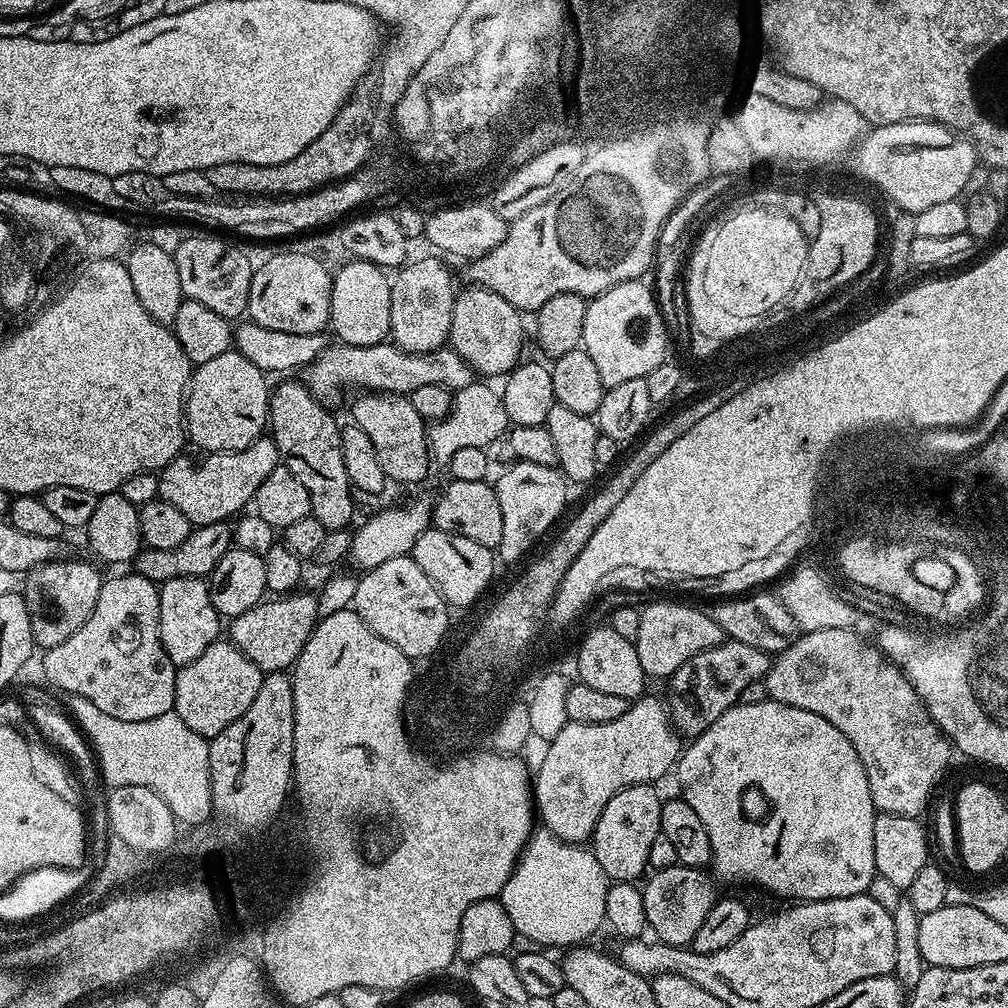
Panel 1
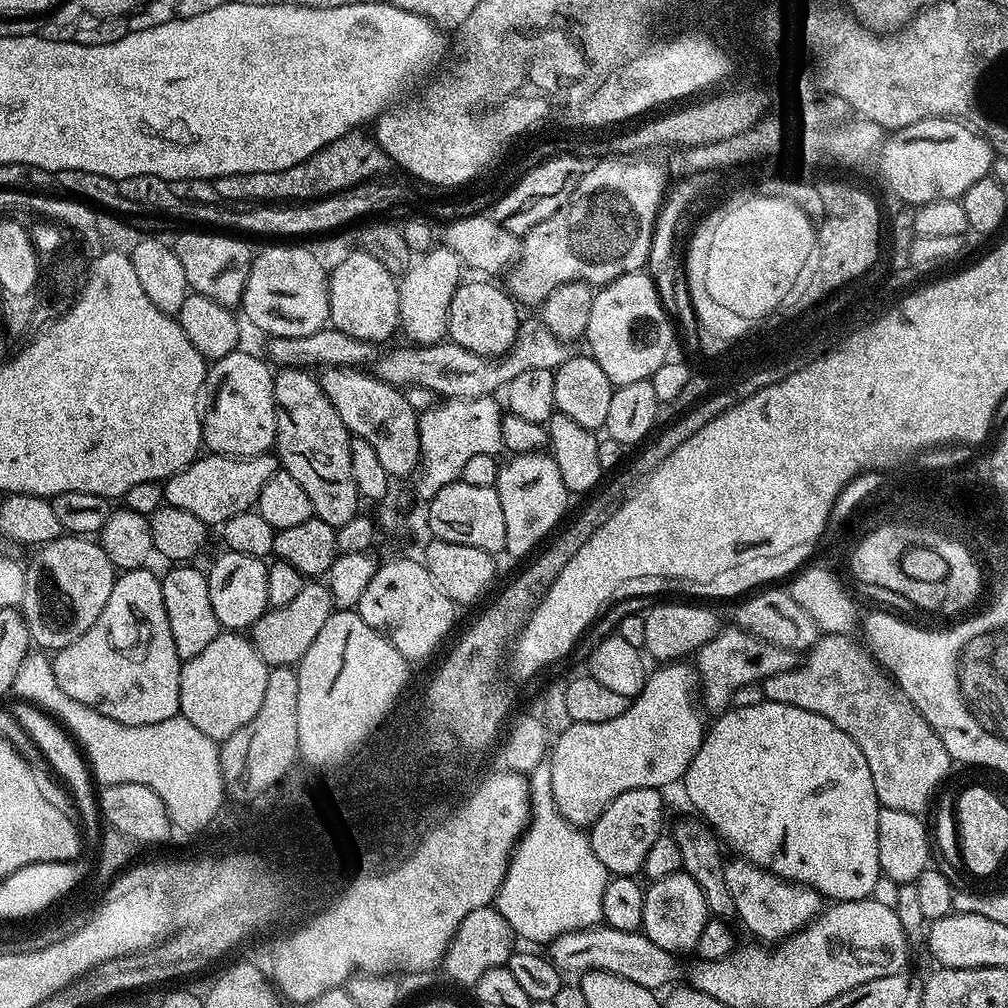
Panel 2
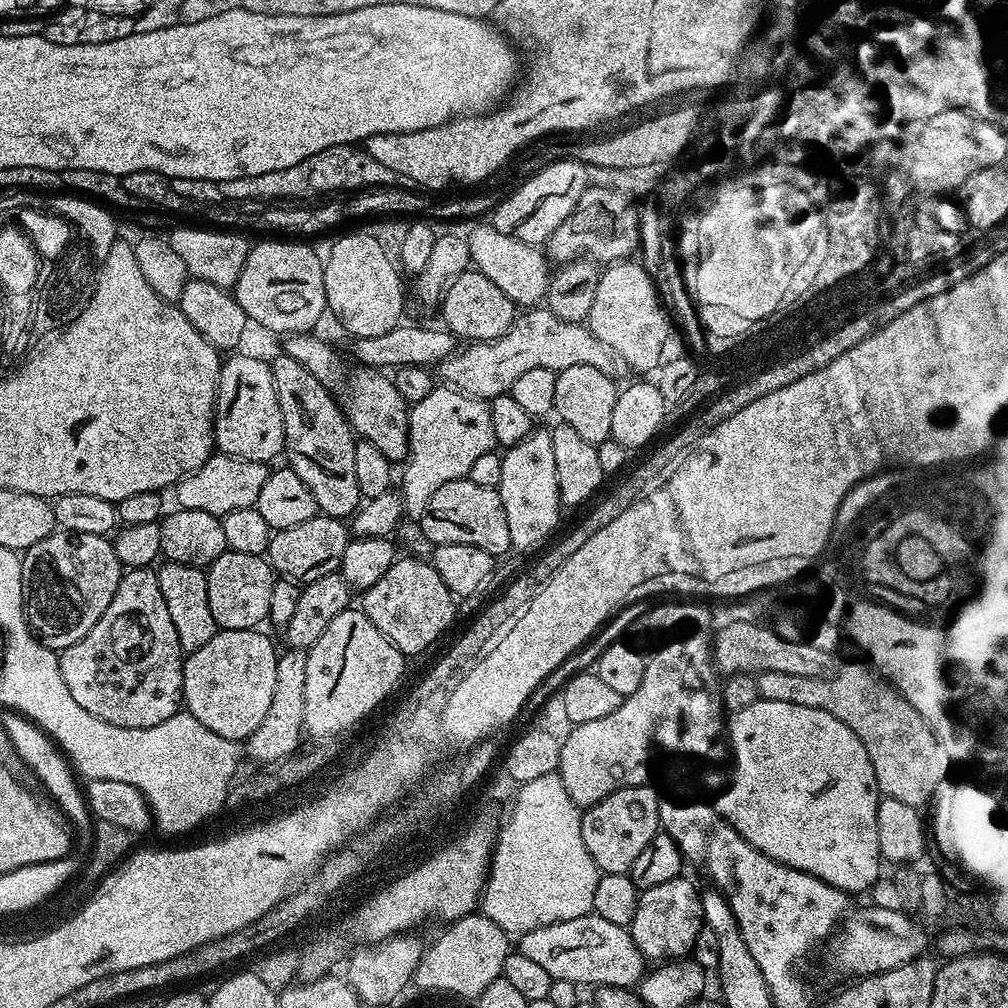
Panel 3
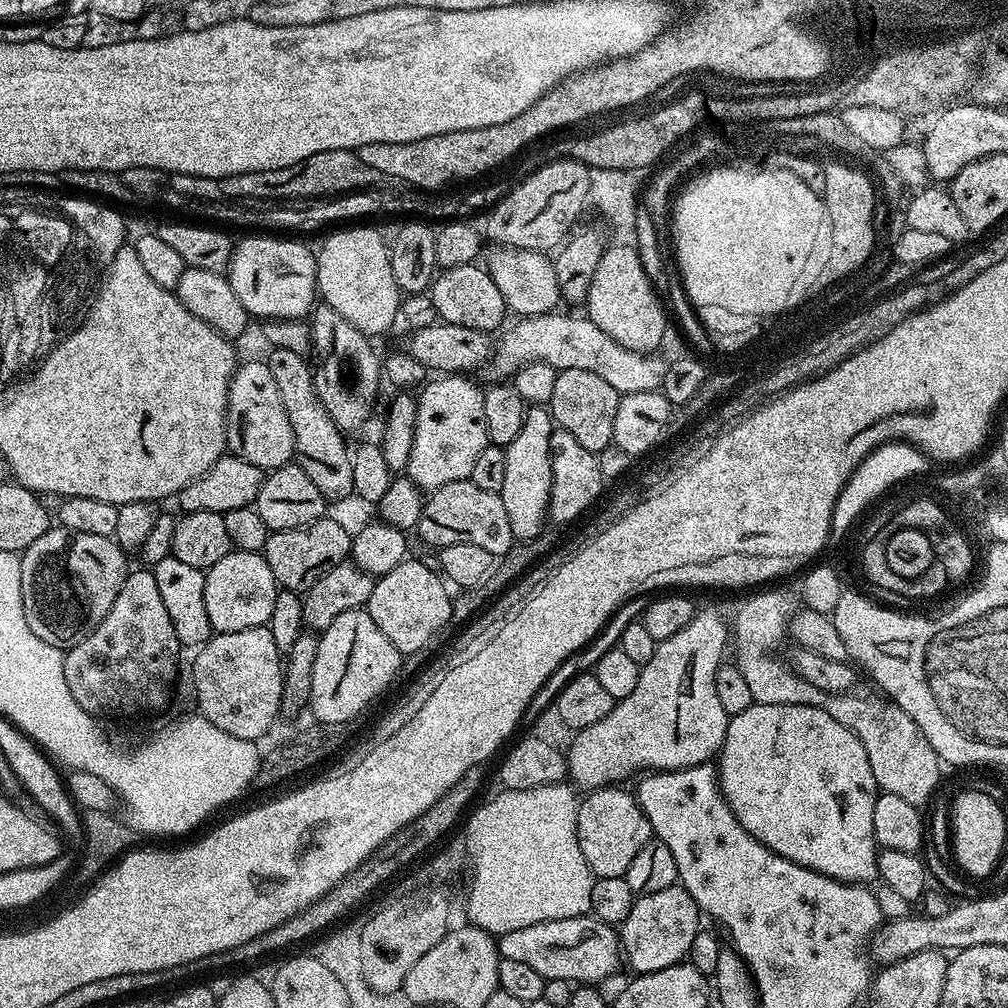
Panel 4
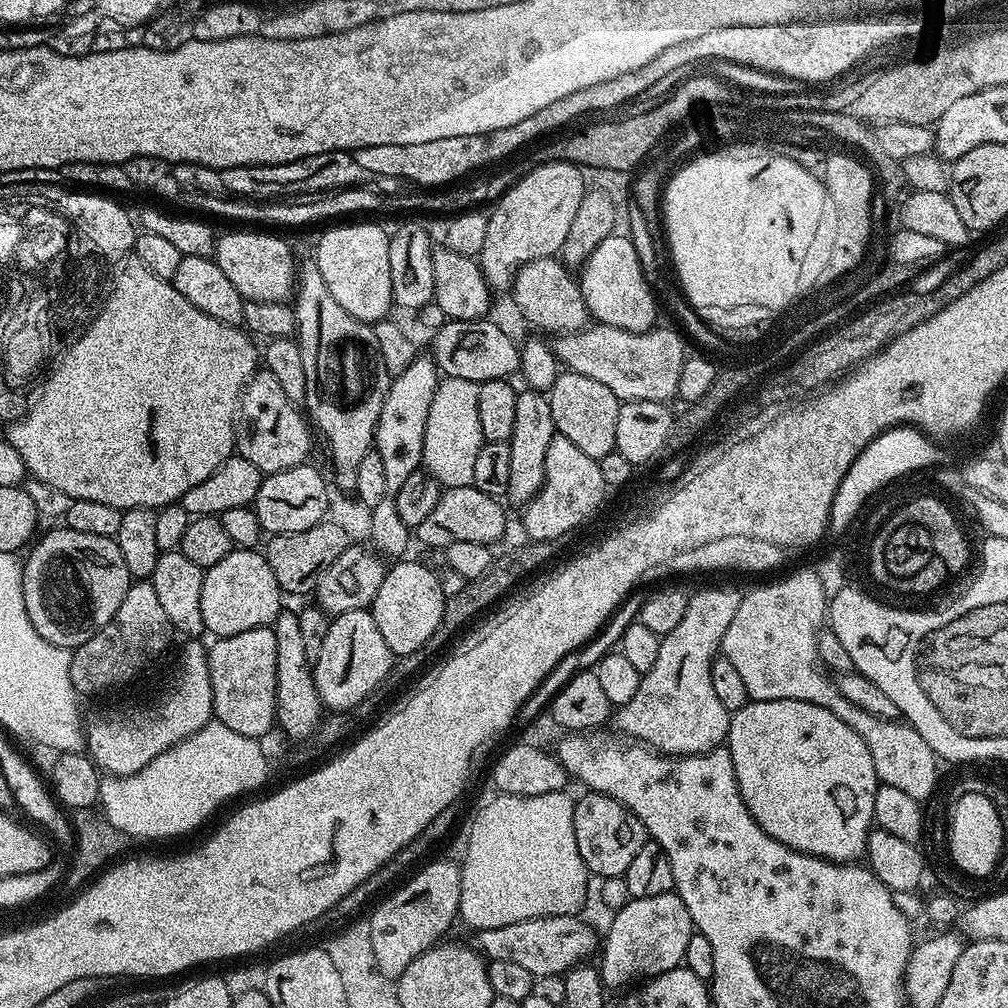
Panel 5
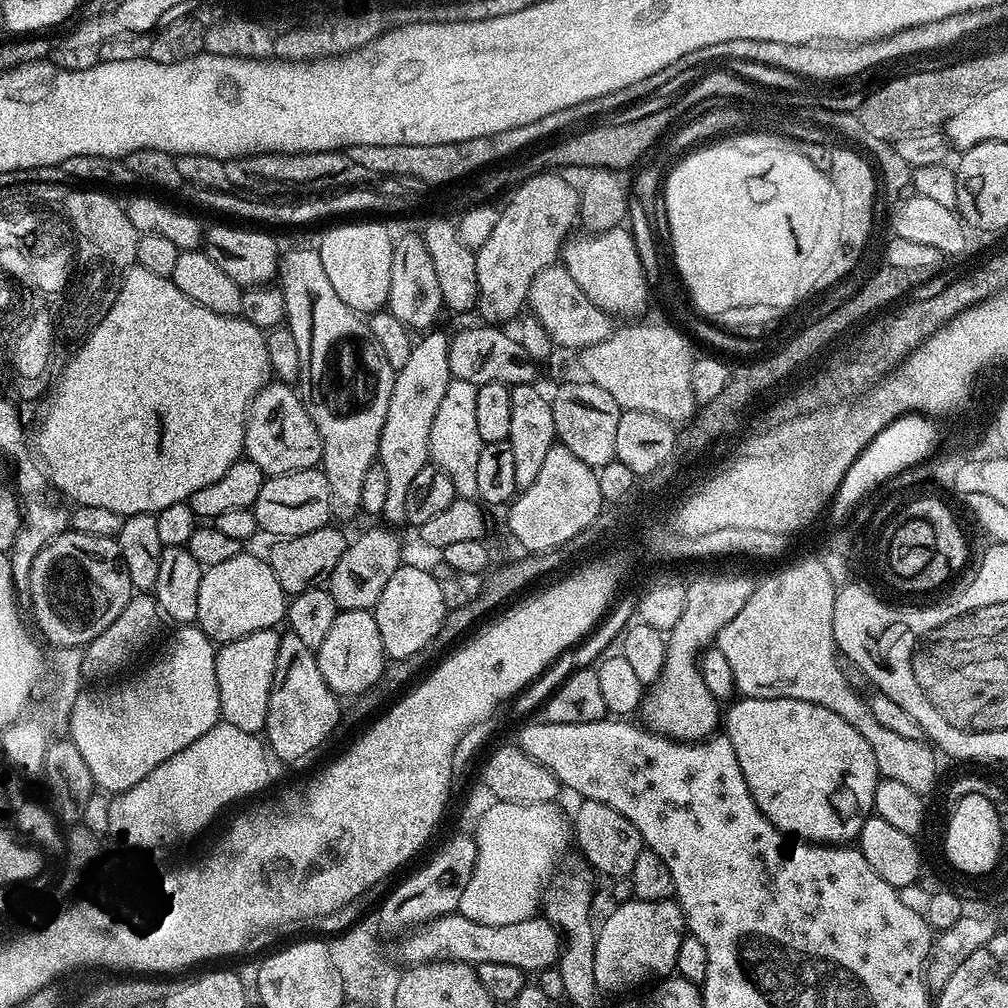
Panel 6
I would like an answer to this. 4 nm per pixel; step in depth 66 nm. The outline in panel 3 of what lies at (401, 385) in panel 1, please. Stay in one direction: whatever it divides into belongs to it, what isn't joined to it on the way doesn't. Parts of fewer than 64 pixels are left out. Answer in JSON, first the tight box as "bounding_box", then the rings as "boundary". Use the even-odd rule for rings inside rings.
{"bounding_box":[438,306,610,402],"boundary":[[[532,306],[521,311],[506,330],[506,334],[502,334],[497,340],[472,342],[467,346],[457,347],[455,352],[442,358],[438,365],[438,371],[440,371],[438,380],[441,385],[453,388],[455,392],[491,402],[499,400],[501,396],[509,395],[514,382],[518,382],[518,378],[522,378],[522,374],[527,374],[530,370],[545,368],[558,373],[570,366],[594,366],[607,369],[608,360],[610,361],[608,349],[602,342],[598,342],[598,338],[594,338],[594,334],[584,324],[562,322],[562,318],[555,316],[547,306]]]}

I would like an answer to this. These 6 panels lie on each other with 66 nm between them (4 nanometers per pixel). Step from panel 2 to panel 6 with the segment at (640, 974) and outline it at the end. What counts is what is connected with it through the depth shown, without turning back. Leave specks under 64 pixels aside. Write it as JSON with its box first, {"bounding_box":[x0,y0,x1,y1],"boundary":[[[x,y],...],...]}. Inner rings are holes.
{"bounding_box":[399,914,562,974],"boundary":[[[459,914],[439,916],[409,931],[401,940],[404,941],[400,944],[399,963],[404,966],[429,964],[435,960],[457,960],[473,966],[482,962],[510,962],[510,966],[518,966],[526,974],[553,967],[560,959],[562,947],[559,928],[543,918],[510,922],[510,926],[482,926]]]}

